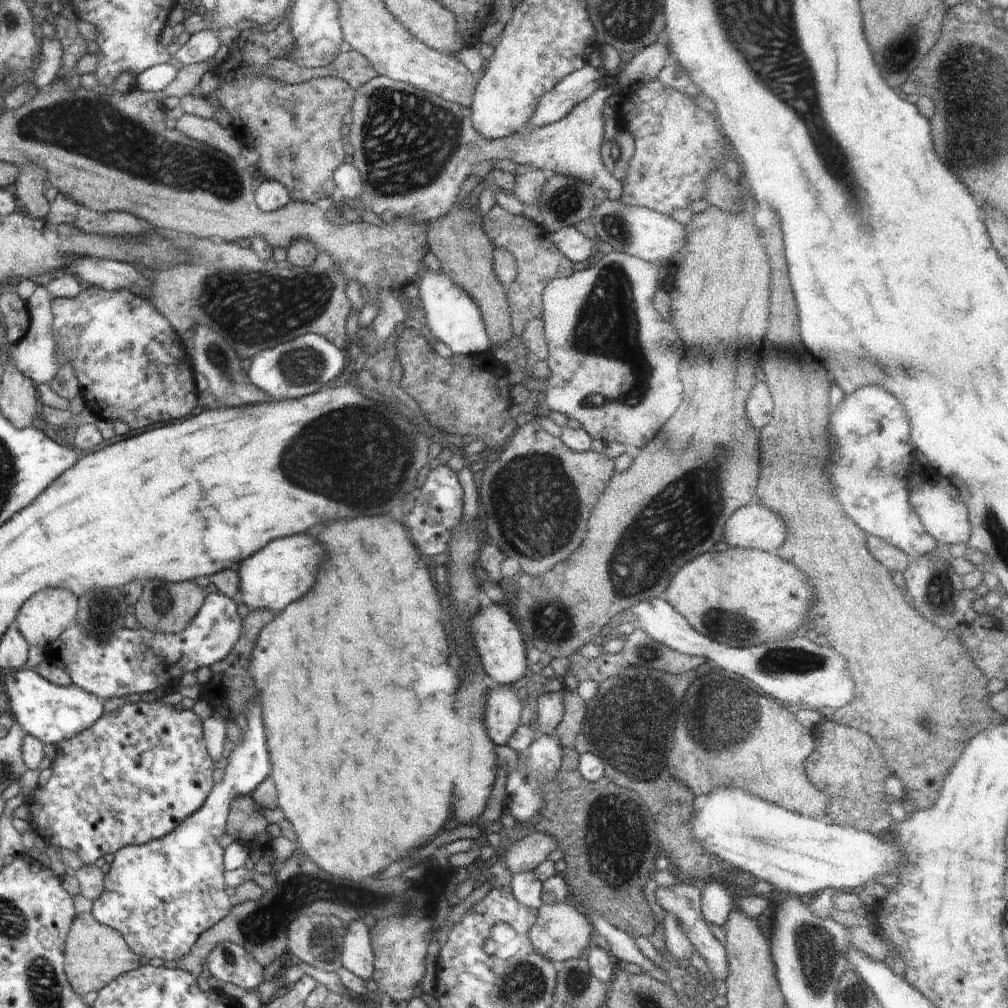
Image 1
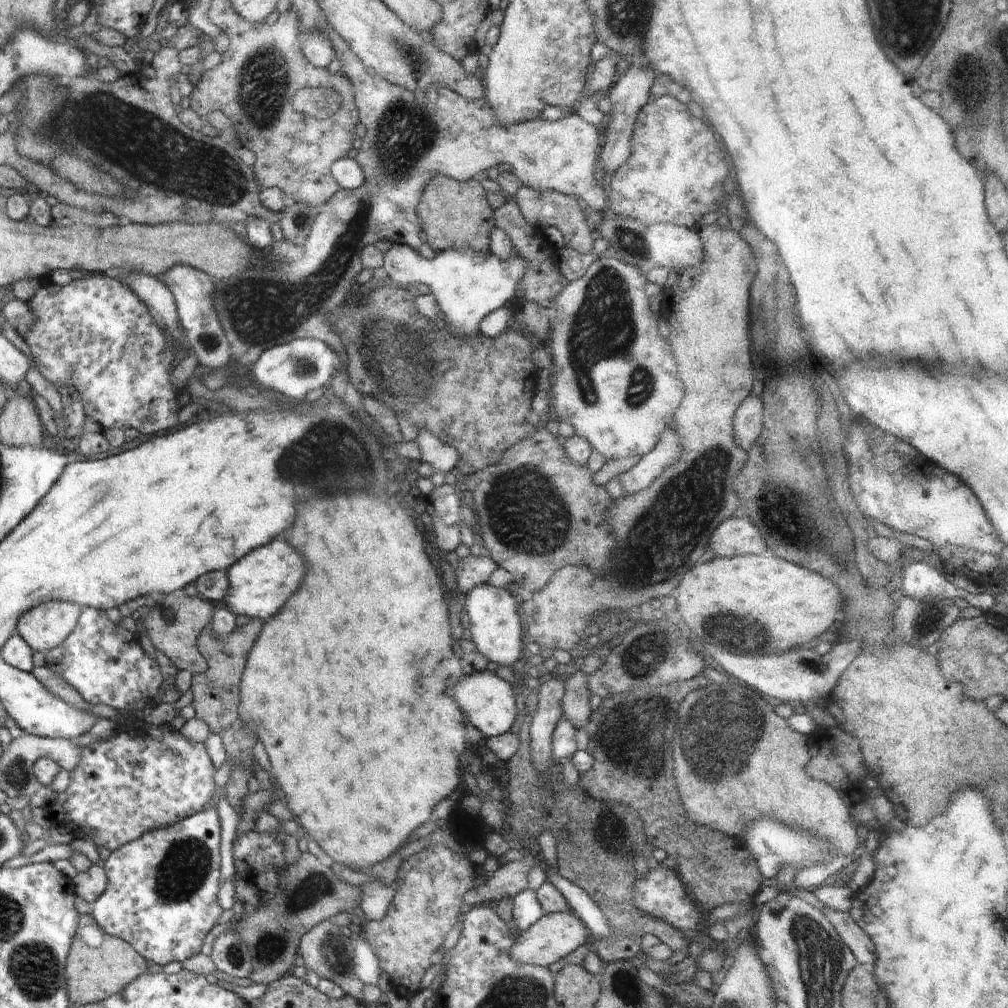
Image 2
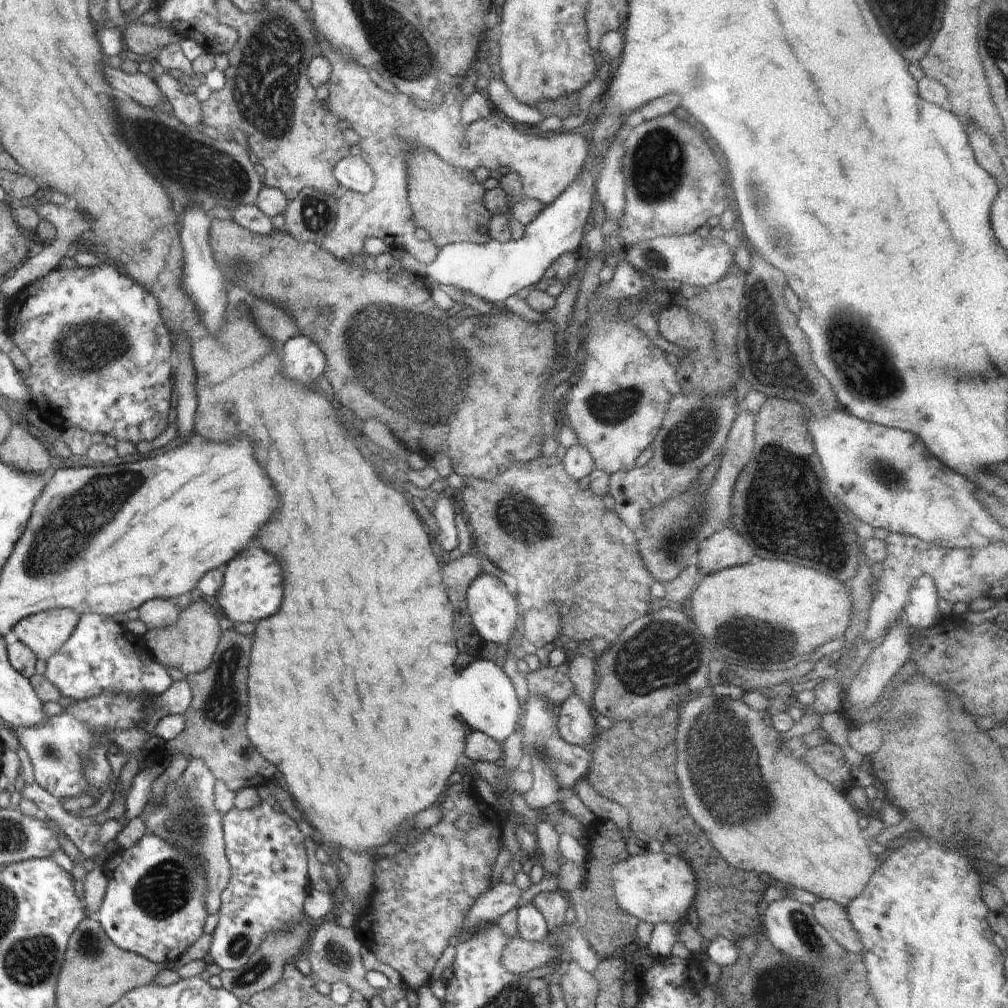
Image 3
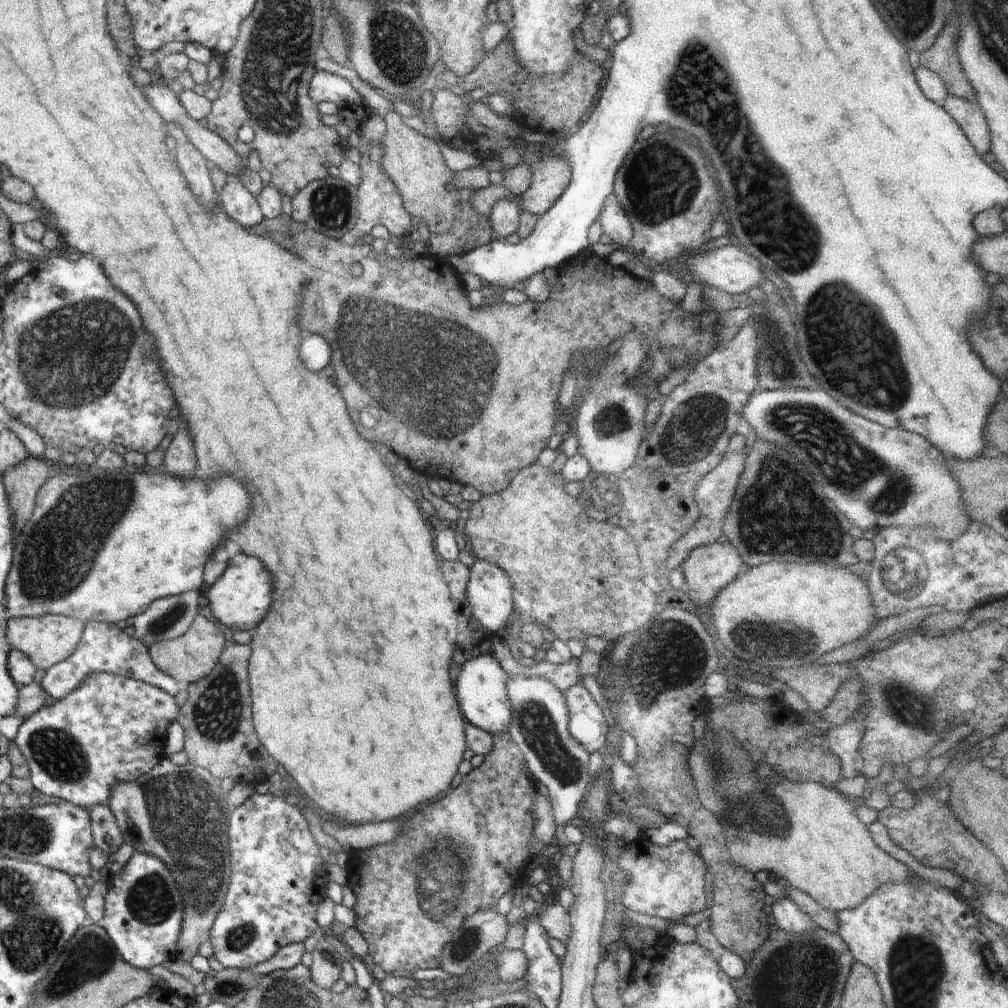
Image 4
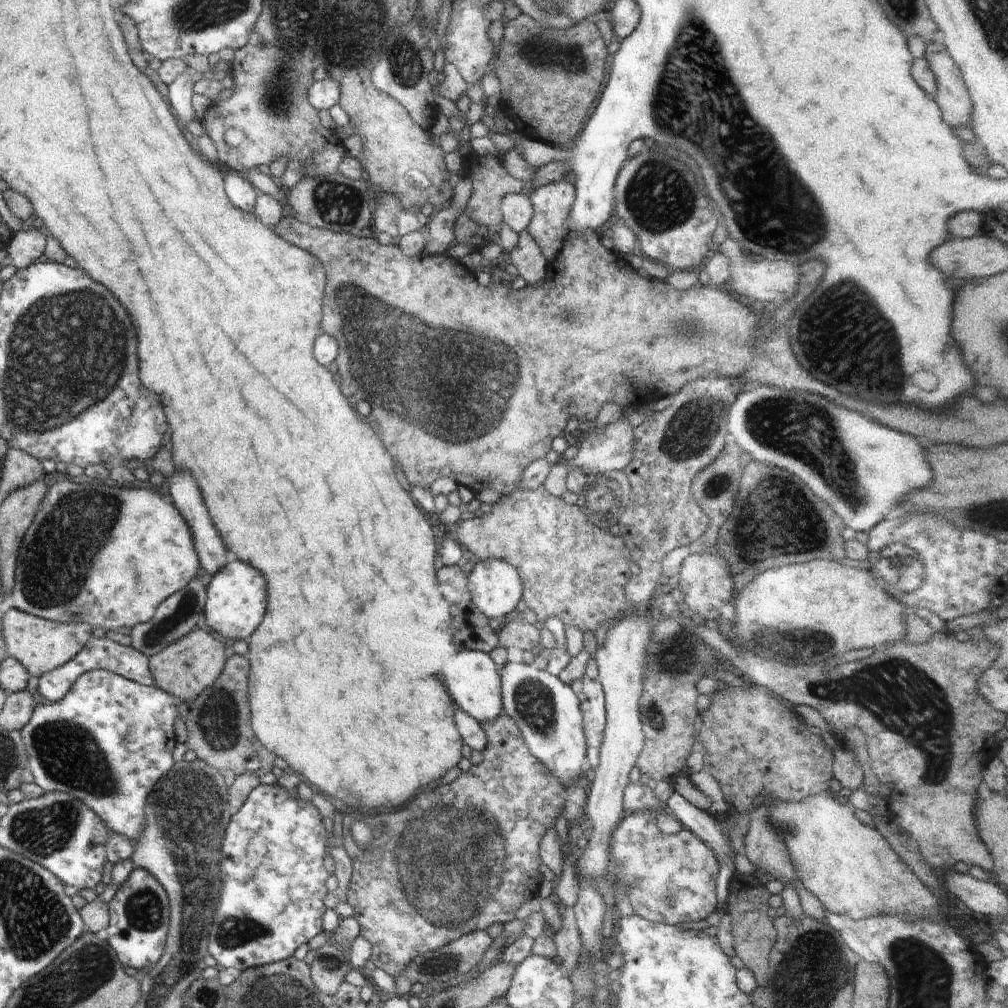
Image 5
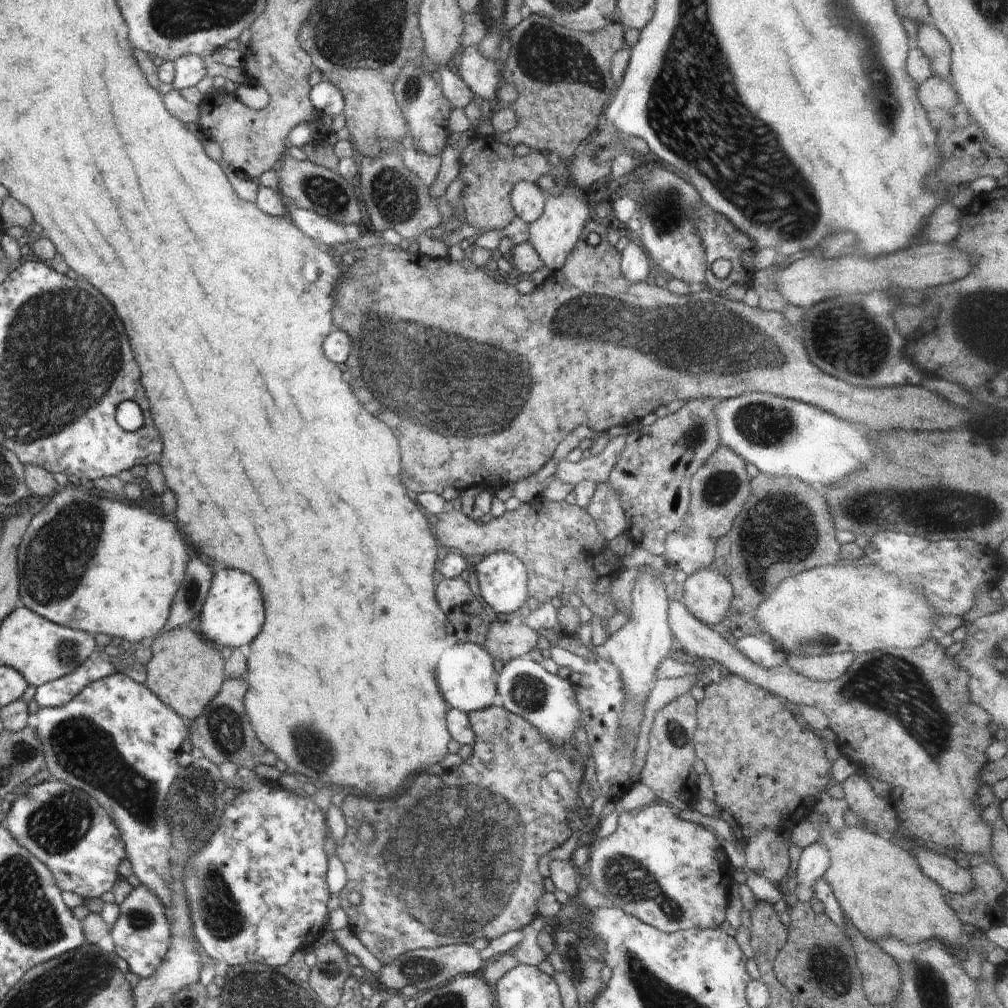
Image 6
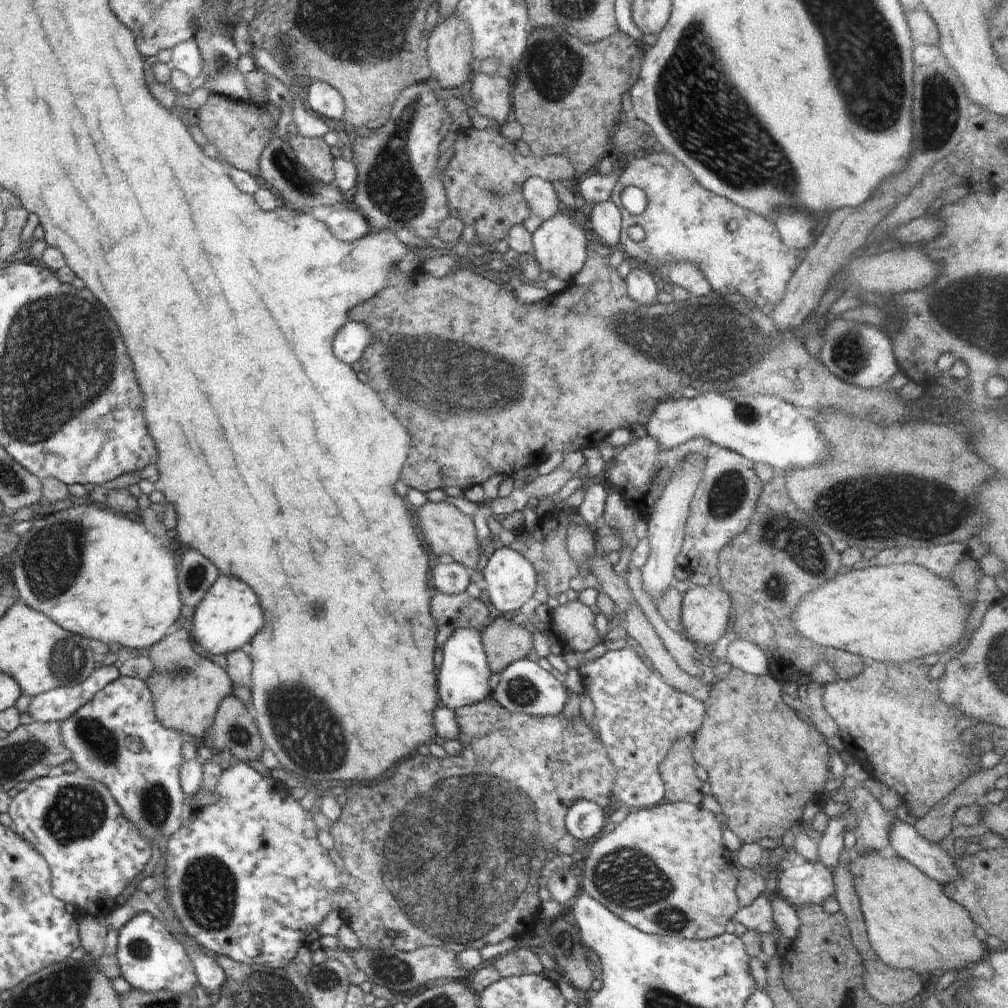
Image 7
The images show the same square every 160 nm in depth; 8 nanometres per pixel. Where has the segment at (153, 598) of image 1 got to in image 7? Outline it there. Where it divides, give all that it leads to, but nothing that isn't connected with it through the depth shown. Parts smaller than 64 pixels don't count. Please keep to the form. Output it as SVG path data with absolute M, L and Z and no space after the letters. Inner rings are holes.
M175 629L164 640L153 644L147 652L152 661L153 673L146 679L146 683L153 693L155 712L158 720L169 729L177 729L178 732L185 732L194 738L206 739L213 731L214 714L217 714L218 707L224 702L227 696L233 694L232 682L224 668L216 666L209 659L198 656L188 640L188 634L184 629Z

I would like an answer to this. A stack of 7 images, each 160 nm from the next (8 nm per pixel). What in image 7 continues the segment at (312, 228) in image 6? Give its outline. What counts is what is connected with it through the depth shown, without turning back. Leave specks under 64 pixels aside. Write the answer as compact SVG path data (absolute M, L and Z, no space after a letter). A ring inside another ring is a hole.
M352 205L332 209L332 212L323 223L327 224L332 234L336 235L336 238L343 241L362 238L366 233L372 231L369 222Z

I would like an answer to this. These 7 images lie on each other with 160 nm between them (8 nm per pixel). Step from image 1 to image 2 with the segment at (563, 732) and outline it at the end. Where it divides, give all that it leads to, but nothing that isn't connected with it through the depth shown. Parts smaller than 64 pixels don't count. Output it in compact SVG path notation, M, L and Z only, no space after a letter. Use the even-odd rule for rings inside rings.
M580 670L565 680L565 693L561 698L561 719L568 719L577 730L584 728L592 713L588 704L592 694L589 691L587 676Z

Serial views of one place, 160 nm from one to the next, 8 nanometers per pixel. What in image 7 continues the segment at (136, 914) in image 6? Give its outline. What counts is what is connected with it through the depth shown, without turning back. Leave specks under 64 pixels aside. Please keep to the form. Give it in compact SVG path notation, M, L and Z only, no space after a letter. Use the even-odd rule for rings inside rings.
M142 913L127 922L118 932L117 953L115 954L120 966L121 977L131 986L145 993L170 991L178 995L189 995L195 998L196 985L199 984L196 967L185 951L184 944L170 932L158 918L150 913Z

